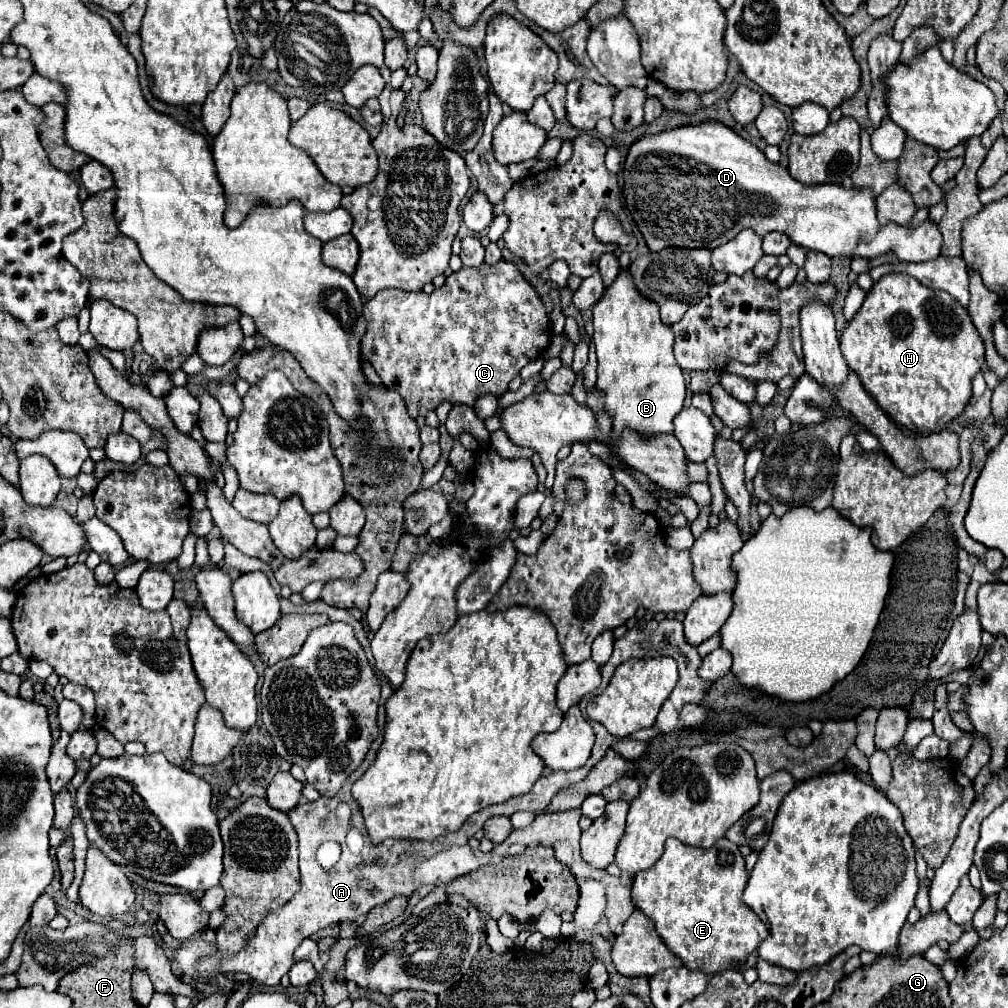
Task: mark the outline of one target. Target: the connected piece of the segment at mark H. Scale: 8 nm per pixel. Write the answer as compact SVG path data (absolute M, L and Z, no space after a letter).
M885 274L871 286L861 310L841 334L841 352L881 410L893 422L919 434L947 428L965 410L971 398L971 380L985 362L983 340L969 322L967 310L947 292L927 288L907 274Z

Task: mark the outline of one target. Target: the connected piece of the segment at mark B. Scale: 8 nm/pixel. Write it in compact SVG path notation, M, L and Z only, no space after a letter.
M621 268L617 280L593 306L593 326L599 360L595 386L605 392L605 410L613 416L613 430L631 426L645 436L673 432L673 418L685 400L683 372L673 356L673 330L661 320L659 306L635 288L629 268Z

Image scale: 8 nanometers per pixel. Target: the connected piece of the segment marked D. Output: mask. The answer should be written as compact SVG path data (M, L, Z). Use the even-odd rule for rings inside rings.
M705 120L699 124L677 126L659 134L641 136L629 148L623 166L623 180L623 196L627 200L625 204L651 252L659 252L667 246L713 250L735 238L745 228L751 228L761 238L773 230L783 232L791 238L793 244L799 244L805 250L823 252L829 258L861 256L873 260L883 254L895 254L899 260L927 262L939 258L943 246L939 224L933 220L927 218L919 226L899 226L895 222L881 224L877 220L875 208L877 196L871 188L843 188L841 184L801 184L789 174L787 168L769 162L757 146L717 120Z

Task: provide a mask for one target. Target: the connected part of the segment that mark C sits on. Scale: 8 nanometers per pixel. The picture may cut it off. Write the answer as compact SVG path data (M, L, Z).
M501 260L497 264L481 264L477 268L461 268L459 272L453 272L445 284L437 290L433 290L429 296L425 292L405 292L405 290L381 290L375 298L367 300L365 306L363 306L363 318L367 322L367 330L361 338L361 354L373 364L375 372L379 374L381 382L387 386L387 388L393 388L401 394L401 398L405 400L407 404L407 410L413 418L417 416L425 416L427 410L431 408L437 408L441 402L451 402L453 406L455 404L465 404L465 406L475 406L475 402L485 396L485 394L495 394L495 396L501 396L503 392L507 392L507 384L519 376L521 368L525 364L529 364L531 360L537 360L539 356L543 356L543 352L547 350L549 342L551 342L551 332L549 332L549 318L547 318L547 310L545 310L545 304L541 300L541 296L535 292L535 288L525 280L525 276L519 272L519 268L513 264L513 262L507 262L507 260Z

